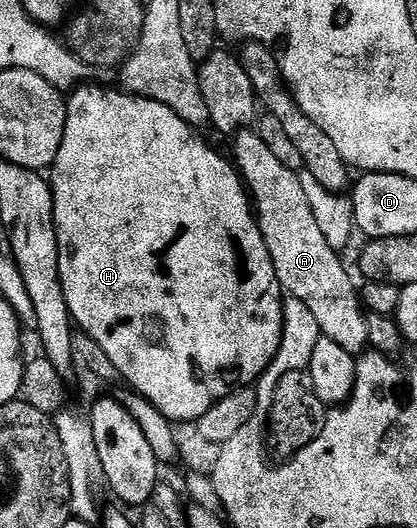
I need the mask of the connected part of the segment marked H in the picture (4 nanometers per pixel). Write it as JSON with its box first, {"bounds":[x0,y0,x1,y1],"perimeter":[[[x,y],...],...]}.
{"bounds":[49,83,285,423],"perimeter":[[[90,83],[78,86],[66,98],[66,103],[65,139],[61,143],[61,151],[57,151],[57,159],[54,165],[49,170],[49,180],[53,191],[53,203],[55,204],[55,230],[57,231],[57,243],[59,244],[61,287],[65,291],[65,303],[69,303],[72,322],[82,332],[89,334],[93,339],[97,339],[101,351],[105,351],[105,355],[109,355],[109,359],[113,359],[113,364],[117,366],[120,378],[124,382],[127,380],[126,384],[134,389],[136,393],[140,393],[142,397],[149,399],[149,403],[153,403],[153,407],[157,407],[157,411],[161,411],[161,415],[168,417],[172,423],[198,422],[199,417],[205,415],[205,411],[209,411],[209,407],[213,407],[221,399],[225,399],[237,389],[254,386],[259,378],[263,376],[264,371],[273,363],[273,359],[280,356],[283,349],[283,302],[285,294],[283,288],[279,286],[277,271],[273,271],[273,259],[269,255],[269,247],[265,247],[265,239],[259,230],[259,222],[253,212],[253,205],[249,200],[249,194],[243,184],[243,179],[228,158],[226,161],[217,150],[210,149],[195,134],[198,132],[192,126],[187,125],[185,119],[181,119],[181,115],[177,115],[177,111],[169,111],[169,107],[165,107],[165,103],[157,103],[153,99],[145,99],[144,97],[134,97],[132,93],[124,93],[122,88],[119,87],[104,87]]]}

